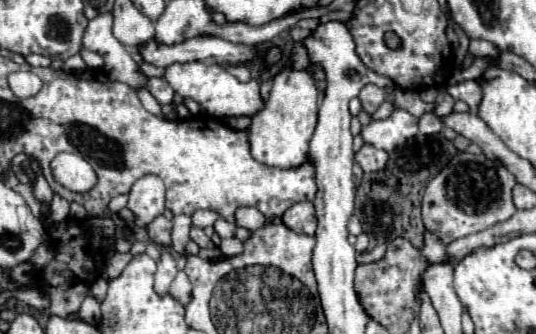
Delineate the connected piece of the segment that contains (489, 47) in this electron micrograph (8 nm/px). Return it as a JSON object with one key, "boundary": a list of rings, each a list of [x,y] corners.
{"boundary":[[[471,40],[469,52],[473,56],[493,56],[493,58],[497,56],[497,48],[491,42],[485,42],[485,40]]]}

